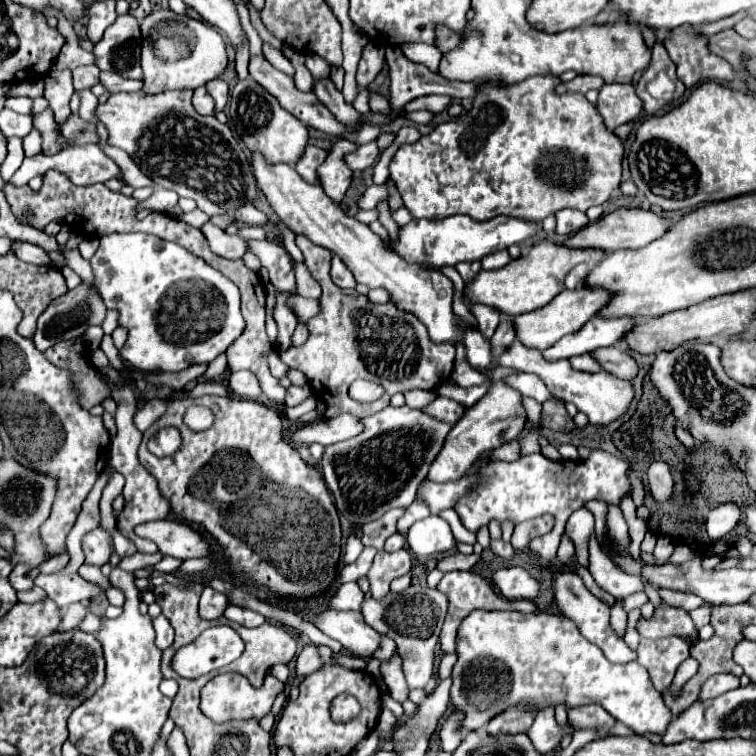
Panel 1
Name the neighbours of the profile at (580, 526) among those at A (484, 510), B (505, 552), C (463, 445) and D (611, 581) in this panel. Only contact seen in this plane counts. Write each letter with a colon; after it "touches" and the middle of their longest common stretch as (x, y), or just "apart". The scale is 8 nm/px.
A: touches (569, 517)
B: apart
C: apart
D: touches (588, 550)

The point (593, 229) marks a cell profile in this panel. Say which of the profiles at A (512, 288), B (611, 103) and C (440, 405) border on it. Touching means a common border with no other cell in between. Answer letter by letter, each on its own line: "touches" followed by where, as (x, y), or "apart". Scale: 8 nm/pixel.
A: touches (581, 248)
B: apart
C: apart

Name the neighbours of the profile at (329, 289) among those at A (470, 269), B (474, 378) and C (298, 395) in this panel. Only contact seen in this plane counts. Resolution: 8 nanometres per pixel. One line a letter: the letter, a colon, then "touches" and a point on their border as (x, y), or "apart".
A: apart
B: touches (453, 359)
C: touches (310, 388)

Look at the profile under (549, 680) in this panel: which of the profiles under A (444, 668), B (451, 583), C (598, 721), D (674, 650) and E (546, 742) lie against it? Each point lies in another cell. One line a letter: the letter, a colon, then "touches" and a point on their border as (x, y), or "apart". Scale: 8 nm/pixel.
A: touches (453, 664)
B: touches (487, 610)
C: touches (597, 704)
D: touches (649, 676)
E: touches (546, 707)

